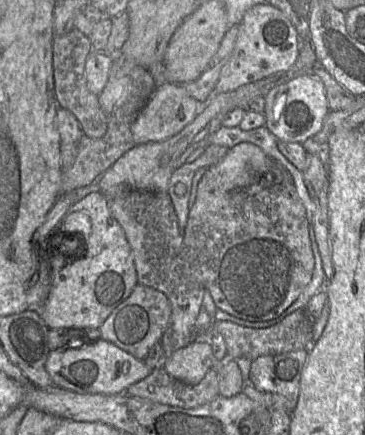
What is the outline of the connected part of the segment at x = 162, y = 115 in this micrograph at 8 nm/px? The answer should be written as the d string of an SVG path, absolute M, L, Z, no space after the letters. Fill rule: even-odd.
M168 82L157 87L131 126L135 144L163 141L176 135L201 112L200 106L183 85Z

